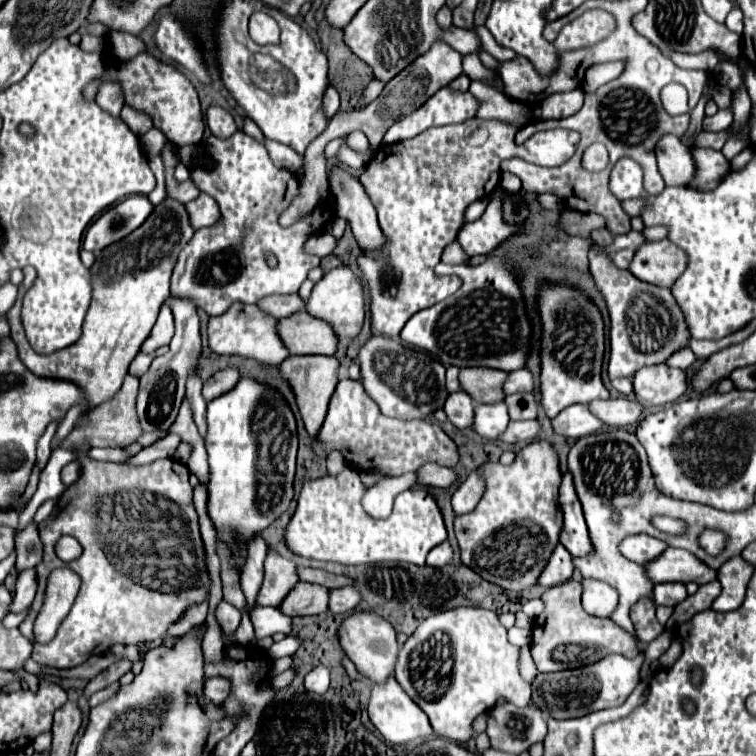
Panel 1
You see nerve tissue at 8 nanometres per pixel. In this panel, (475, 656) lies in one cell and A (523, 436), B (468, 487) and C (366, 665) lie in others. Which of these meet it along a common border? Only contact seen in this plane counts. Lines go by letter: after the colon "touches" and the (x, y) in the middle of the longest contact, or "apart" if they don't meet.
A: apart
B: apart
C: touches (396, 659)

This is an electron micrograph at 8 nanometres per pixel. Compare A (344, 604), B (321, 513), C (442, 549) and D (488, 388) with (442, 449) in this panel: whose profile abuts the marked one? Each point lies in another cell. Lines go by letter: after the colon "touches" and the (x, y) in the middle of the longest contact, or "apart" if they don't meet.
A: apart
B: touches (354, 469)
C: apart
D: apart

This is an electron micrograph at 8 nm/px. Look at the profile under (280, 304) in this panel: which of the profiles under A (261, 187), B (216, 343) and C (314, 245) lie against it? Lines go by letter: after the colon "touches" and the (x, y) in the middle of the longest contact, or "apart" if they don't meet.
A: touches (275, 294)
B: touches (265, 312)
C: apart

